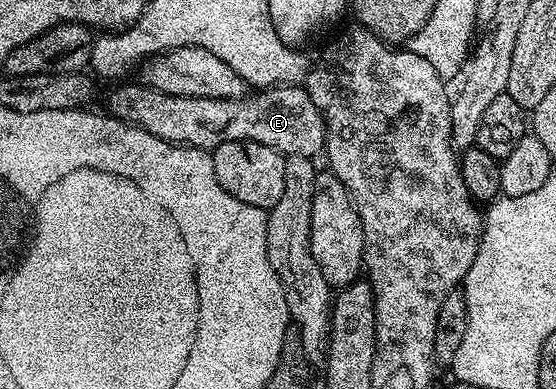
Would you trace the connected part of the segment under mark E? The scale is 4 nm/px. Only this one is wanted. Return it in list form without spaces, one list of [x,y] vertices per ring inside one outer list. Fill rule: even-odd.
[[[139,82],[117,87],[107,100],[108,113],[143,128],[163,141],[184,147],[212,150],[223,142],[253,141],[271,146],[281,155],[320,155],[325,146],[325,120],[300,85],[274,85],[239,99],[195,98],[163,94]]]

